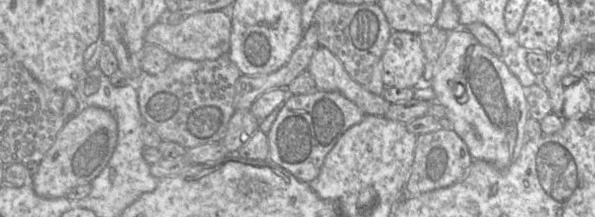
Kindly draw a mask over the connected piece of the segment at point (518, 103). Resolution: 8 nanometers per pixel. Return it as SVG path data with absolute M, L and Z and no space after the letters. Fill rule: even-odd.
M465 27L448 32L446 45L434 66L431 86L435 101L446 108L454 131L466 143L474 160L486 161L498 169L509 168L526 143L525 123L529 118L526 89L500 57L483 46Z

